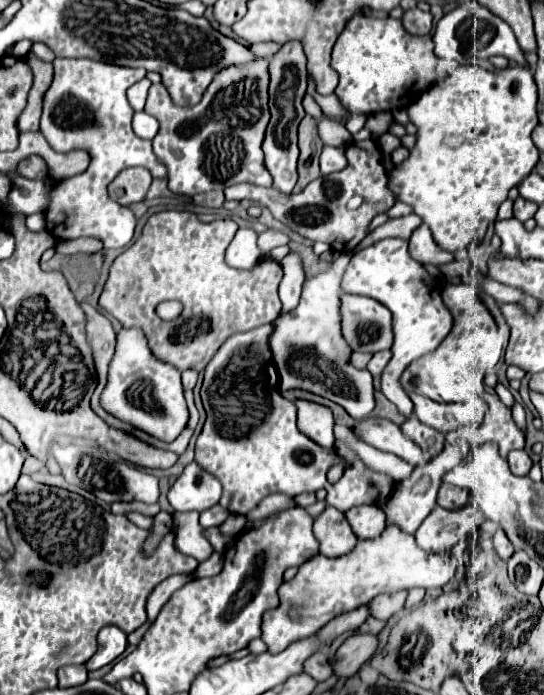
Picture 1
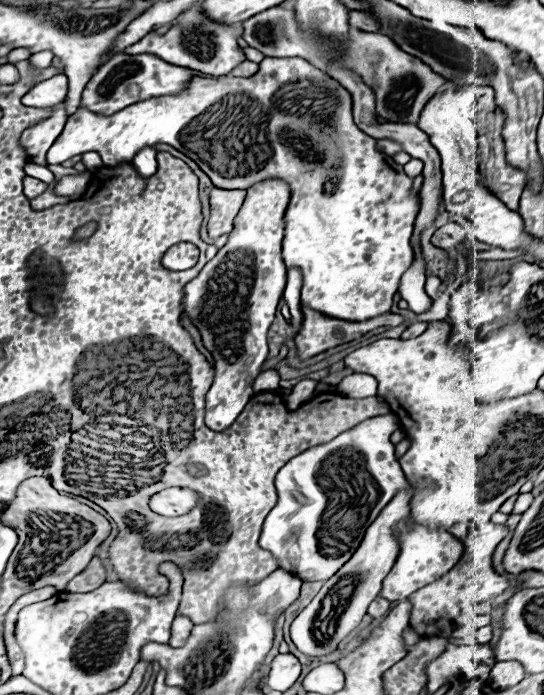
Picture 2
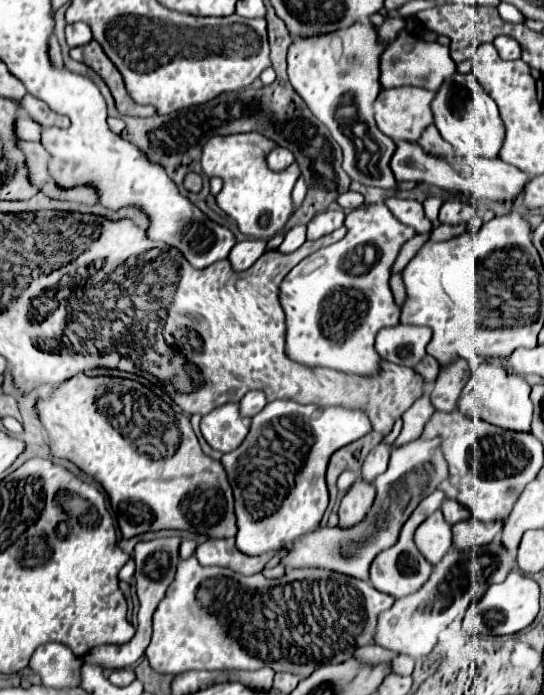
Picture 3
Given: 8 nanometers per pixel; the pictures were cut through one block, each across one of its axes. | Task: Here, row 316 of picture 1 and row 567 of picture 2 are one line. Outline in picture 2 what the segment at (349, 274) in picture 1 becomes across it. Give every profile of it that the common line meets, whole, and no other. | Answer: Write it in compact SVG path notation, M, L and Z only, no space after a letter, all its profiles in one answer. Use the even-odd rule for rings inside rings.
M412 522L412 530L400 534L400 554L398 554L396 564L392 566L390 574L384 578L380 596L390 602L406 600L412 592L424 588L430 582L436 582L448 570L452 570L452 566L460 560L462 554L464 554L464 544L458 538L454 538L450 532L428 530L428 526Z

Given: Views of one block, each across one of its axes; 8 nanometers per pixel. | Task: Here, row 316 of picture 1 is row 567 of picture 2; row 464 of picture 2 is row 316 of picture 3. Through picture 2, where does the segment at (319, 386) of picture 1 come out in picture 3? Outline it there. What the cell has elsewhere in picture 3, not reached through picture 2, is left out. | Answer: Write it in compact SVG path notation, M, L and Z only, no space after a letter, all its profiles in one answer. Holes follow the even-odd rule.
M370 204L368 208L364 210L354 210L346 216L346 228L348 228L348 234L332 244L332 246L326 246L326 248L320 248L318 252L310 254L308 258L304 258L296 268L290 270L290 274L282 280L280 284L280 304L282 304L282 310L284 310L284 322L286 322L286 356L298 364L304 364L304 366L320 366L320 368L332 368L332 370L338 370L338 372L348 372L348 374L354 374L354 376L374 376L378 370L380 370L380 362L382 358L378 356L378 352L374 350L374 336L380 328L384 326L396 326L400 322L400 306L394 302L394 296L392 296L392 290L390 290L390 274L392 274L392 264L402 248L402 244L406 240L410 240L416 232L402 224L400 220L394 218L394 214L386 208L386 204Z

